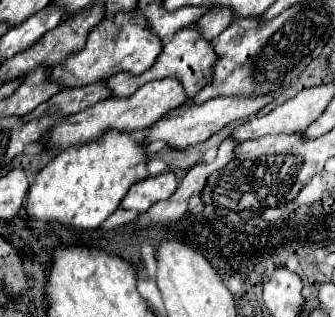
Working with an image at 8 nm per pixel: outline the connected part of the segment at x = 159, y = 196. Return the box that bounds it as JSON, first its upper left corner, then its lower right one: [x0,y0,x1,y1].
[122,171,178,213]

